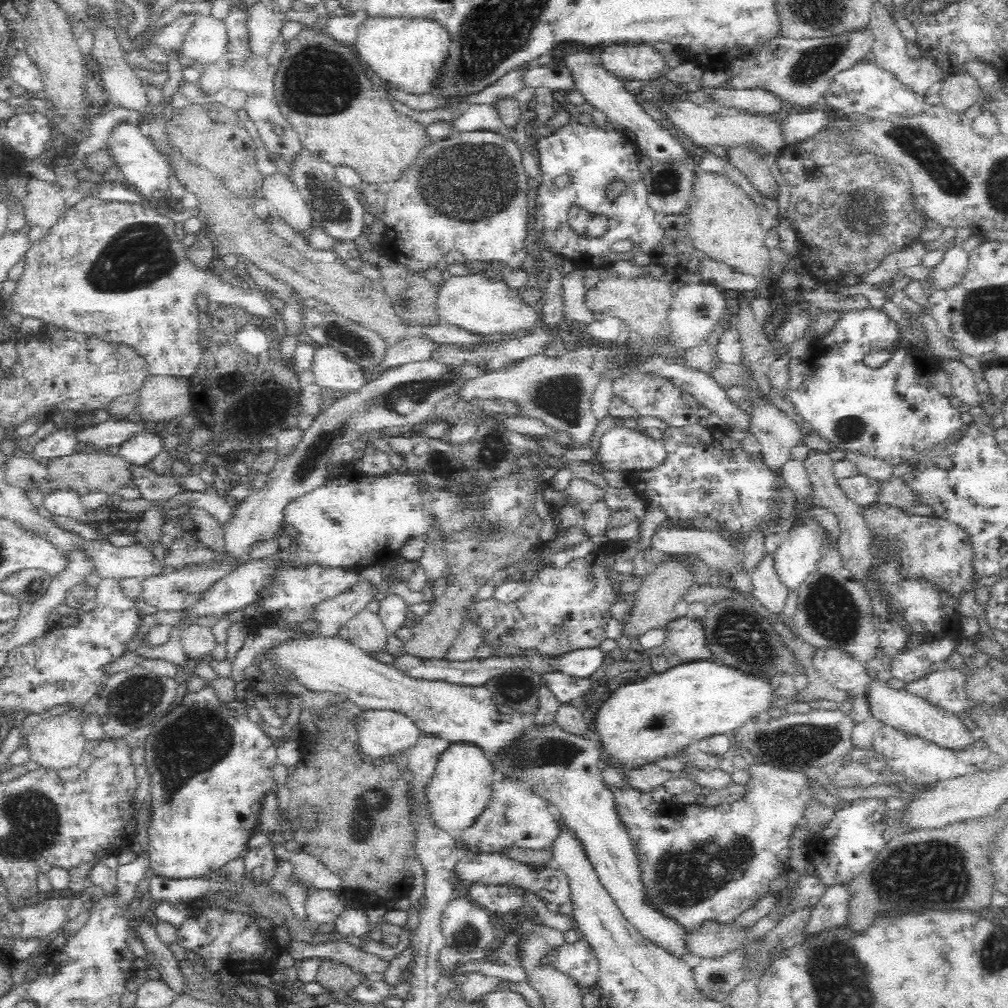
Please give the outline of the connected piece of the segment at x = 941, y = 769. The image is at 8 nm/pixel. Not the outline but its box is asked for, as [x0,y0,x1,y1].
[872,724,992,785]

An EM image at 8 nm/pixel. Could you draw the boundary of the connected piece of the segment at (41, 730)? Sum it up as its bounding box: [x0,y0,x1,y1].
[26,715,85,771]

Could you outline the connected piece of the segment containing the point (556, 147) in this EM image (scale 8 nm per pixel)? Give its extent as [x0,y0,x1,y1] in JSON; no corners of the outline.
[533,102,665,268]

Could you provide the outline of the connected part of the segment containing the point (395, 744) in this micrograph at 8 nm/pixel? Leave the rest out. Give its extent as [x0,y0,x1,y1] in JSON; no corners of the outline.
[355,709,420,758]

